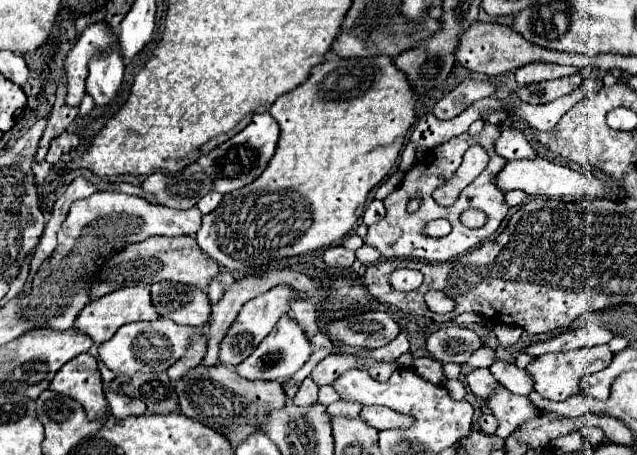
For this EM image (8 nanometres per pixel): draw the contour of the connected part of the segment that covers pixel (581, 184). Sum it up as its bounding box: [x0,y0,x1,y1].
[497,157,609,199]

